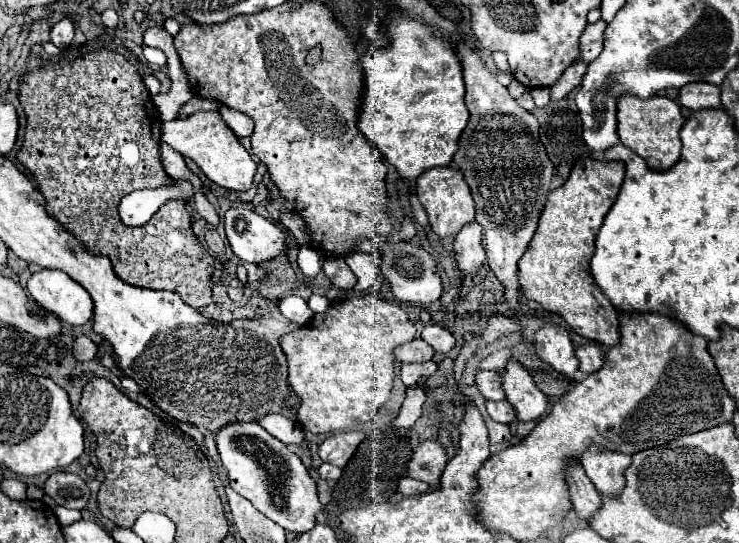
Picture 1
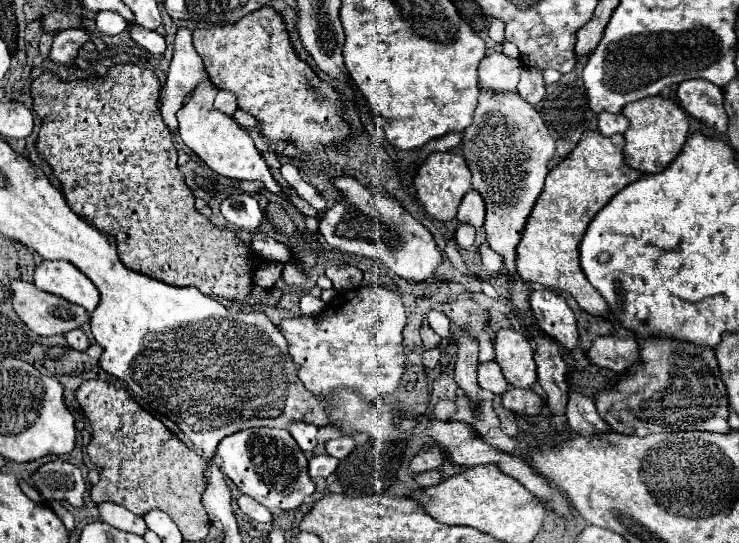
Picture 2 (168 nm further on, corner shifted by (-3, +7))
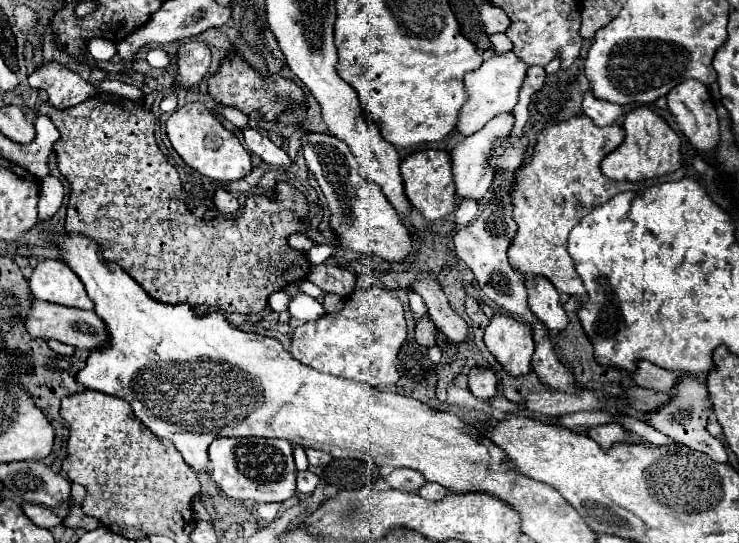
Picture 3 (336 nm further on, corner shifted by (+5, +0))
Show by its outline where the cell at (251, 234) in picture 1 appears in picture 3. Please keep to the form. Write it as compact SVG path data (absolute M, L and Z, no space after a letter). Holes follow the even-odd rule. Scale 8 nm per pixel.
M216 189L216 193L214 193L214 205L220 211L220 215L224 215L224 217L230 217L230 215L234 215L240 209L238 199L232 193L224 191L224 189Z

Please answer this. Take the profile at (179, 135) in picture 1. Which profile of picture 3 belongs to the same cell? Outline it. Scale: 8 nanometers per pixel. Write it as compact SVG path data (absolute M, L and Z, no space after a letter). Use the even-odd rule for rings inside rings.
M186 103L184 107L176 109L166 121L166 135L186 165L210 179L234 181L246 177L252 169L250 155L238 137L232 131L224 129L218 117L210 113L202 103Z

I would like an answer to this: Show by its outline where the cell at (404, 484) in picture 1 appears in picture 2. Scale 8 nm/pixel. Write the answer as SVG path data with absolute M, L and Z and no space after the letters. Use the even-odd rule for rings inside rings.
M432 470L432 472L424 472L424 474L416 474L414 476L416 484L422 486L422 488L430 488L430 486L436 486L442 482L442 476L438 470Z

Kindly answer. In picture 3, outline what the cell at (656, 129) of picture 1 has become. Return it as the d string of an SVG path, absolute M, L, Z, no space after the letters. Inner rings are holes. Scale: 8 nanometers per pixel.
M640 107L630 111L624 121L622 127L626 131L626 137L622 141L620 147L616 147L616 151L608 153L602 159L602 173L608 179L614 181L644 181L644 179L652 179L652 177L660 177L660 175L668 175L674 173L682 167L682 155L680 155L680 137L672 131L672 127L654 111Z

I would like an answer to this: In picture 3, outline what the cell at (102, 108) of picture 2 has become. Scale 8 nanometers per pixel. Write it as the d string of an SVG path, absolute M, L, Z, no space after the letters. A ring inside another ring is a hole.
M96 95L84 103L78 103L74 107L68 107L64 111L54 109L50 103L42 103L40 111L42 115L48 115L54 125L60 131L60 139L54 145L54 153L58 157L58 169L60 173L66 177L66 181L72 187L70 193L70 203L68 203L68 213L66 213L66 221L64 221L64 229L66 233L80 233L84 237L90 237L92 241L96 241L102 249L102 257L106 261L118 263L152 299L162 301L166 305L176 305L176 303L188 303L190 307L208 307L212 311L220 311L220 313L260 313L268 307L268 297L280 289L284 289L284 285L290 285L292 281L300 281L310 273L310 261L306 257L306 253L296 251L288 245L288 237L294 233L300 233L302 229L308 229L308 203L306 197L288 181L278 181L276 183L276 195L274 199L266 197L266 195L248 195L246 203L242 207L242 213L236 219L226 219L226 217L214 217L214 219L198 219L194 217L186 203L184 203L184 191L182 191L182 181L178 177L178 171L168 163L166 155L158 149L156 139L154 139L154 115L142 107L140 103L132 103L130 99L122 99L122 97L110 97L110 95Z

